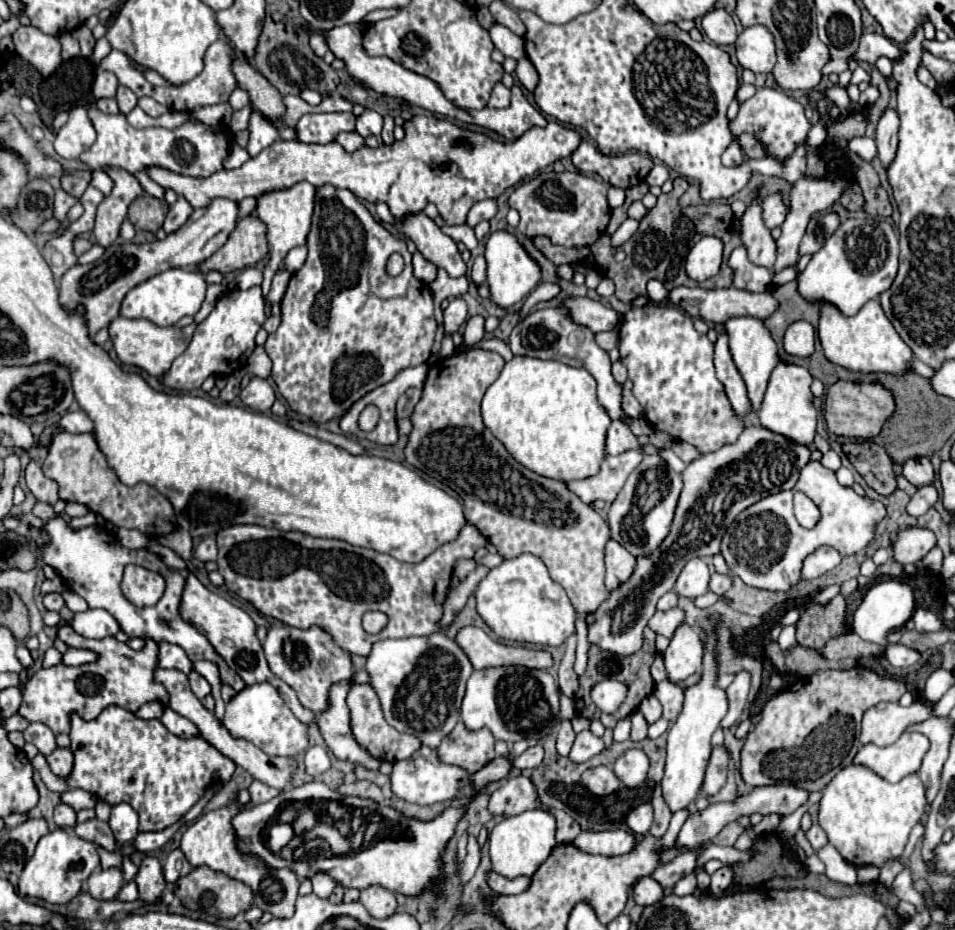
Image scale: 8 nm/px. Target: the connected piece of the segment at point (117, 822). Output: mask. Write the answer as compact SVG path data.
M120 803L120 805L112 807L112 815L110 815L108 823L110 823L112 833L114 833L118 843L128 843L138 833L138 815L126 803Z

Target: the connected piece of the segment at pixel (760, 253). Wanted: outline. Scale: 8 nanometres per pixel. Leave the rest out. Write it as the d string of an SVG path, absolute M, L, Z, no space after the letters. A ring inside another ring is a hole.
M754 201L744 217L742 217L742 231L740 231L740 239L748 251L748 259L754 265L772 269L774 267L774 259L776 259L776 241L772 239L770 231L766 229L764 221L762 221L762 211L760 205Z

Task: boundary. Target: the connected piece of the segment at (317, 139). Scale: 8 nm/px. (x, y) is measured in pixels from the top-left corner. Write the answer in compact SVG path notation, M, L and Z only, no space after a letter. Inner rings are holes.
M352 113L302 115L296 123L298 139L304 143L330 143L342 131L354 131L356 117Z

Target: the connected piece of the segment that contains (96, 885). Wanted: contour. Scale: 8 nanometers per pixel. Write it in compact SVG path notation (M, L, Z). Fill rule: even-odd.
M106 869L106 871L94 871L88 879L88 893L94 899L116 899L118 891L122 887L122 871L120 869Z

